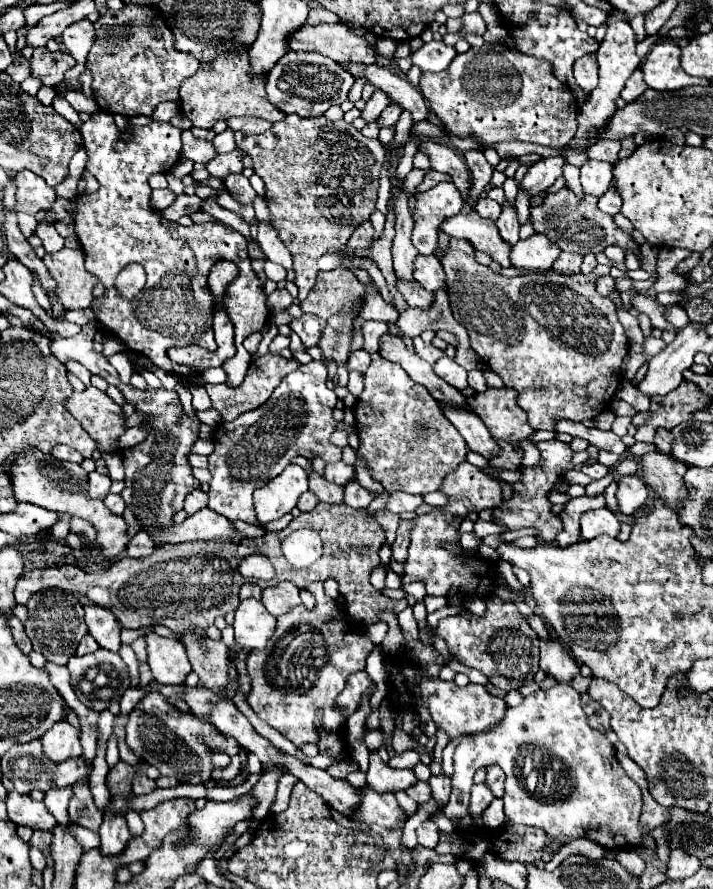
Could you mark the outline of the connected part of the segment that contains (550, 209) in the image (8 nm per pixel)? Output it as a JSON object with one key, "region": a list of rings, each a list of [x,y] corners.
{"region":[[[567,187],[559,189],[557,193],[549,193],[539,207],[531,207],[529,221],[535,231],[541,231],[541,233],[549,235],[551,239],[555,239],[555,243],[563,251],[581,253],[581,255],[601,253],[607,245],[613,245],[613,243],[621,245],[623,249],[637,249],[639,251],[639,245],[613,223],[613,217],[599,211],[597,199],[593,199],[589,195],[585,195],[583,199],[577,199],[575,193]]]}

